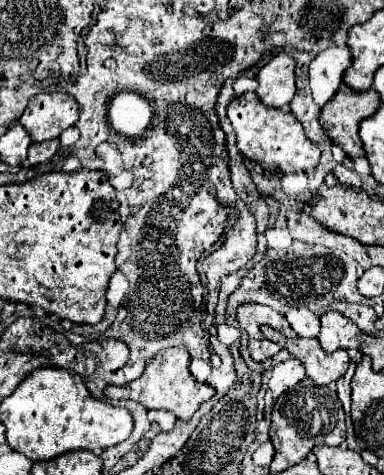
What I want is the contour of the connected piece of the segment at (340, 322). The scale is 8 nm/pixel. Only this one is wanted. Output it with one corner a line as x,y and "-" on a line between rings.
327,311
321,315
321,331
317,335
323,351
337,351
337,349
359,349
367,335
347,317
337,311

